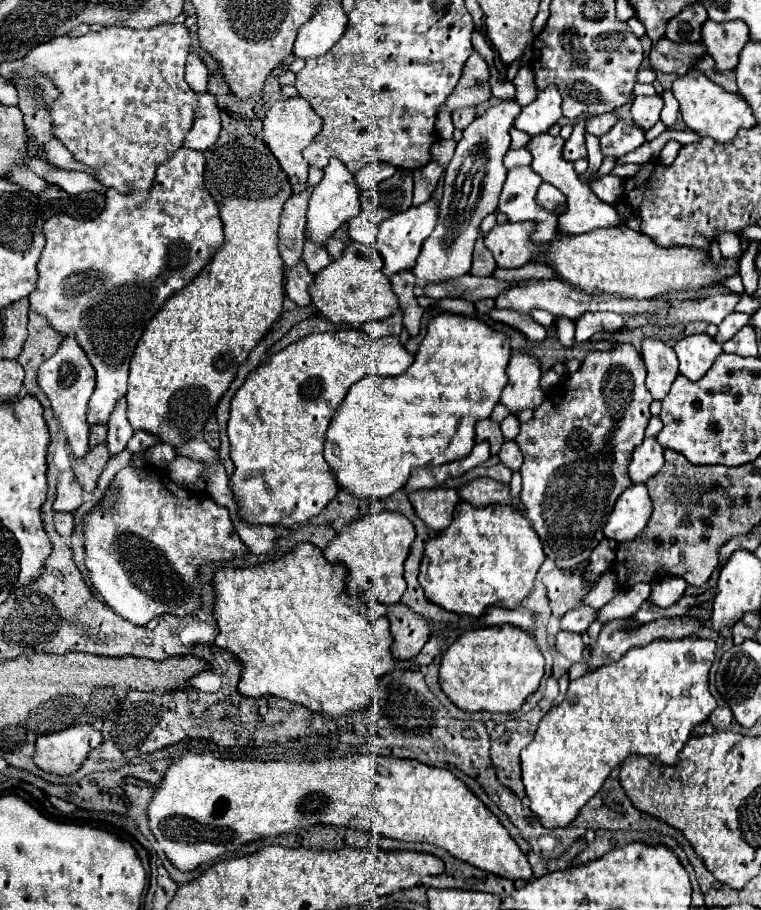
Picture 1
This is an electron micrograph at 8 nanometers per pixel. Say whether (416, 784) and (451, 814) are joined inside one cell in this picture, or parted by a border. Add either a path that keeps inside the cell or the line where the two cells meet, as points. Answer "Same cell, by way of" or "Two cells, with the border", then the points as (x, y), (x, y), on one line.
Same cell, by way of (421, 789), (430, 803)

